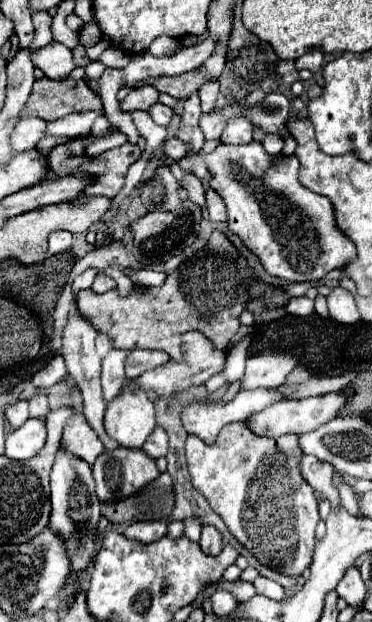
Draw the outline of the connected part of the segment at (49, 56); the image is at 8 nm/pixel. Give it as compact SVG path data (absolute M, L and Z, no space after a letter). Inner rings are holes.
M49 43L45 47L41 47L35 55L33 55L33 63L45 73L45 77L61 81L67 79L69 73L77 67L73 63L73 53L71 49L67 49L61 43Z

